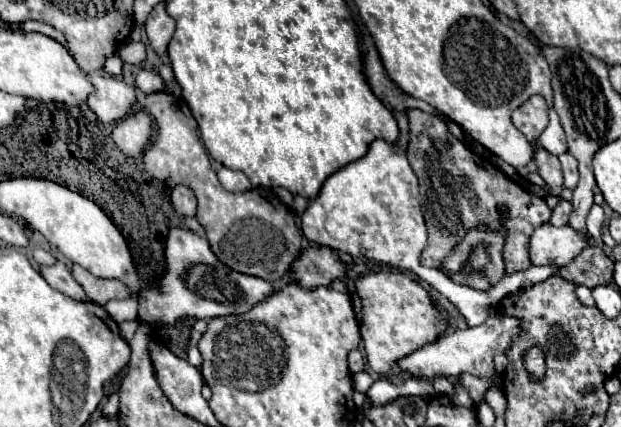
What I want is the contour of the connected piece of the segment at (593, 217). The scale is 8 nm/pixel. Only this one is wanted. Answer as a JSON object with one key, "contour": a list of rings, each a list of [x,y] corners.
{"contour":[[[594,203],[586,218],[586,225],[588,234],[596,241],[598,246],[602,246],[604,244],[601,237],[604,220],[605,214],[602,207]]]}

